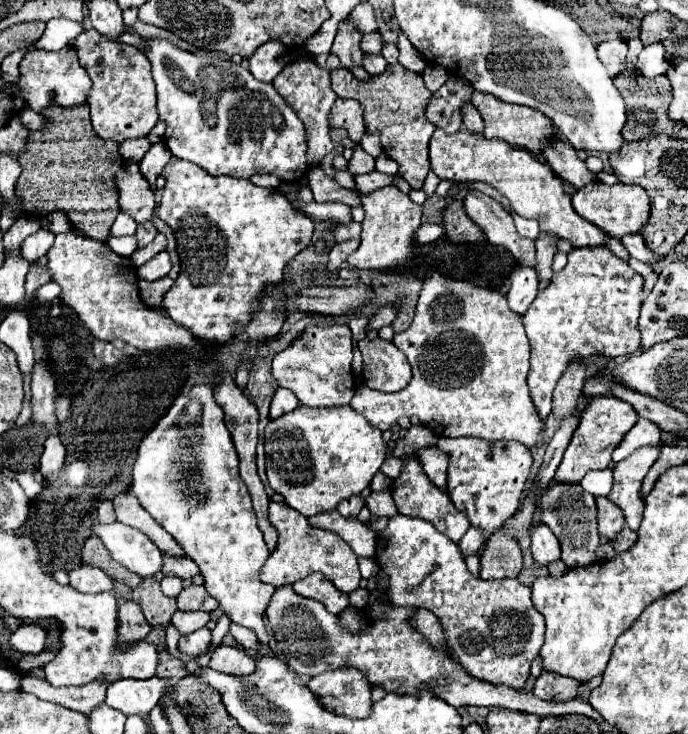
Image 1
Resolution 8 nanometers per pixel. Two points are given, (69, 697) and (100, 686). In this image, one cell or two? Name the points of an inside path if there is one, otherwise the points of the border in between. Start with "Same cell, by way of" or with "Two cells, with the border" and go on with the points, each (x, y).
Same cell, by way of (68, 699), (80, 706)

